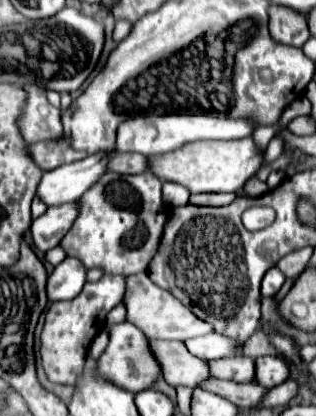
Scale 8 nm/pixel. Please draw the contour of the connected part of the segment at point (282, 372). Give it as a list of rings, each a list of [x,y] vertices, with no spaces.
[[[263,355],[257,359],[257,383],[267,389],[281,385],[291,377],[291,369],[287,361],[279,355]]]

